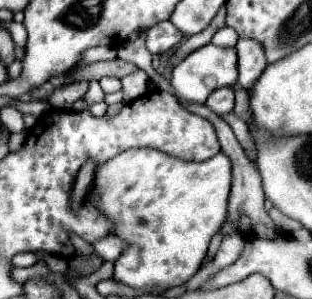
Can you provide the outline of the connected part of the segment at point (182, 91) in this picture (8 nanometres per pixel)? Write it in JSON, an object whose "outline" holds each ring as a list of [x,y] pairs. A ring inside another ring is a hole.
{"outline":[[[204,45],[190,55],[186,55],[172,71],[170,83],[176,89],[176,95],[184,101],[194,101],[194,103],[204,103],[206,97],[224,85],[232,85],[238,79],[238,57],[234,47],[218,47],[218,45]]]}

